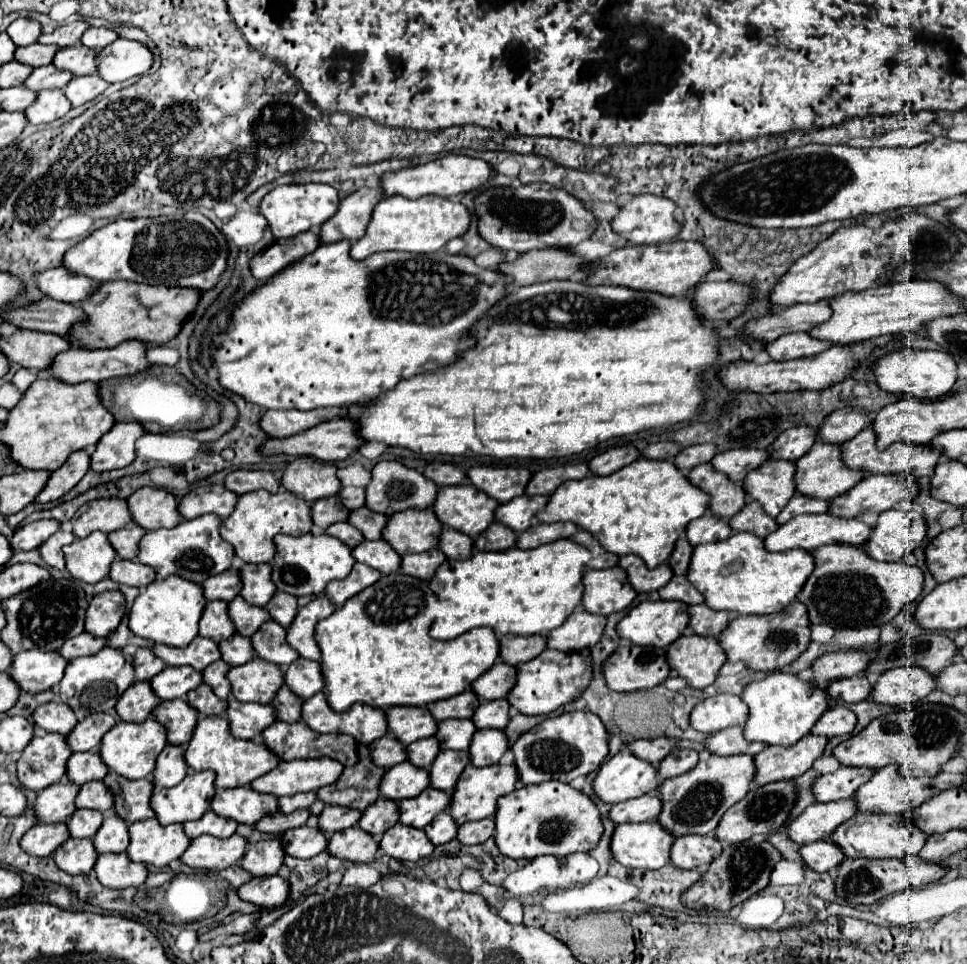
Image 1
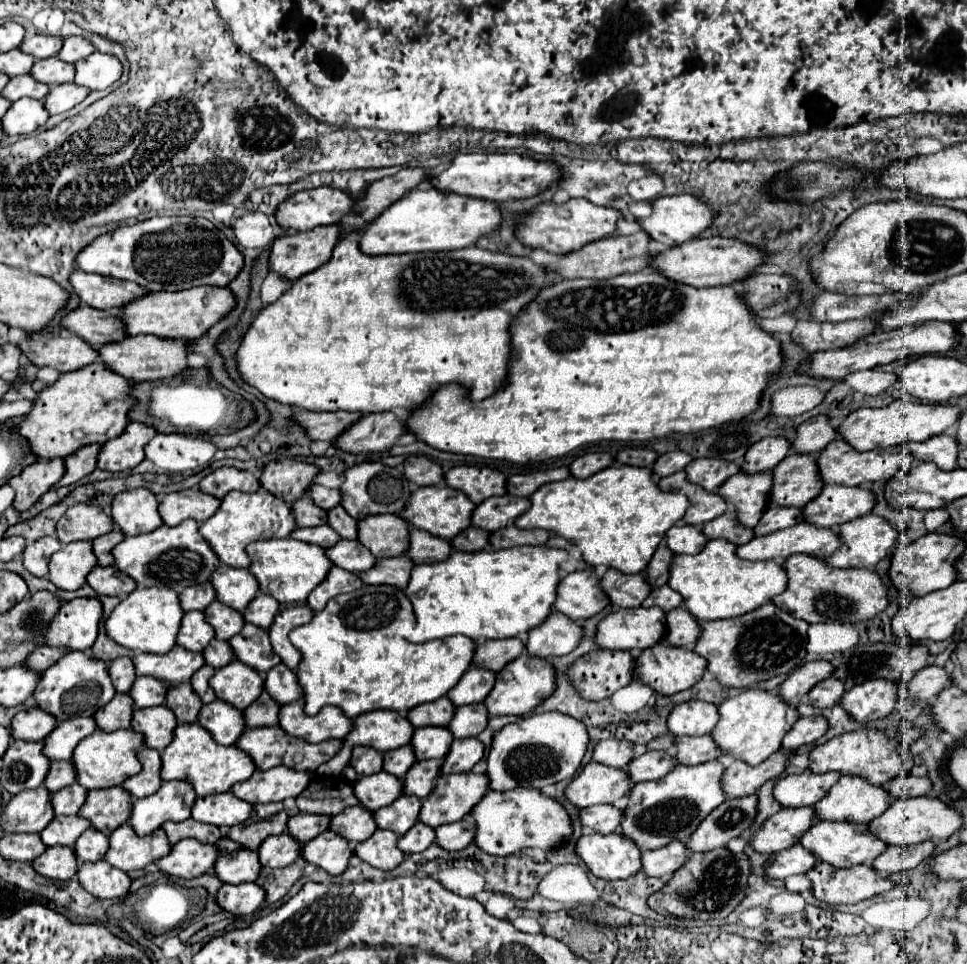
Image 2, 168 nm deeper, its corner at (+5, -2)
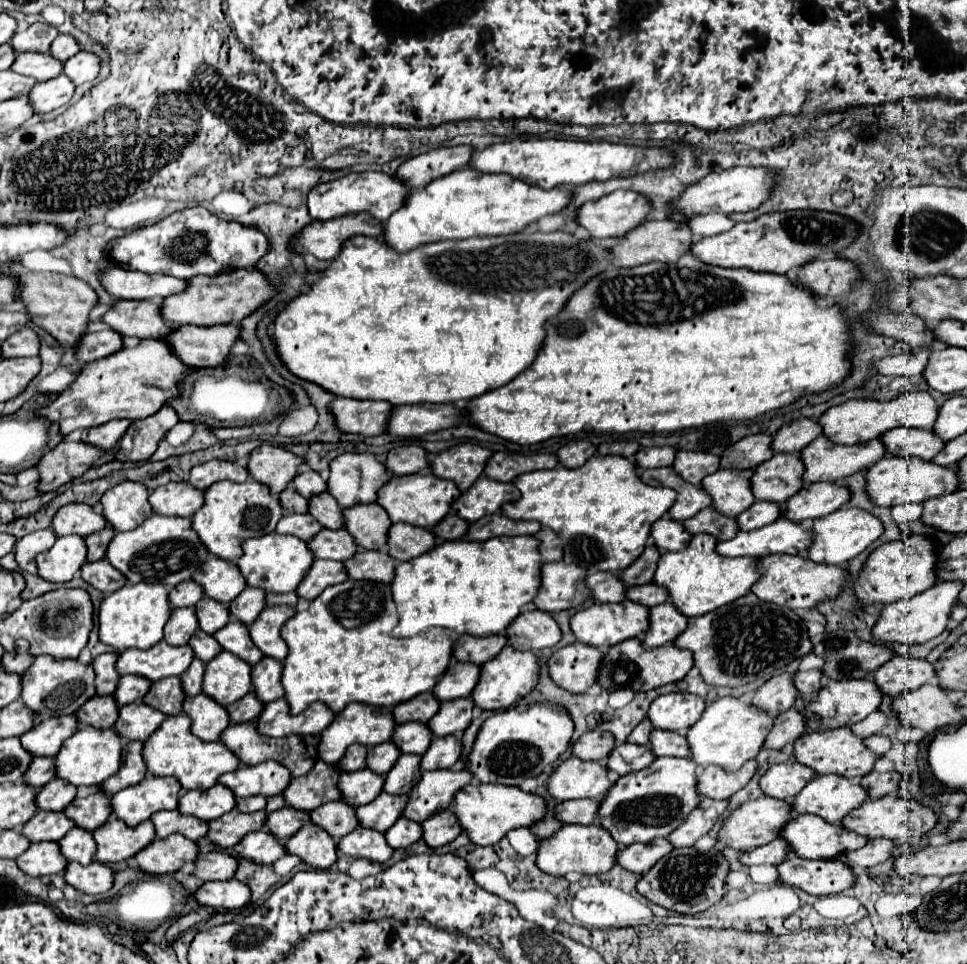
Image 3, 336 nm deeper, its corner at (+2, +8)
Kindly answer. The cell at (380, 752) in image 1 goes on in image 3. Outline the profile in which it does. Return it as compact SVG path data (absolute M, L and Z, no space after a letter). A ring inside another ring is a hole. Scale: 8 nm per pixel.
M359 743L351 745L339 763L339 769L343 771L359 771L365 767L367 767L367 747Z

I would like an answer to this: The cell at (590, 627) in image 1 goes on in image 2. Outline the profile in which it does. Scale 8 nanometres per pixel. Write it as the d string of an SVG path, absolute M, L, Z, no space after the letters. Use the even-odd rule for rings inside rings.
M552 611L546 621L534 629L530 629L528 639L524 643L530 655L550 659L556 655L570 653L582 637L582 627L562 613Z

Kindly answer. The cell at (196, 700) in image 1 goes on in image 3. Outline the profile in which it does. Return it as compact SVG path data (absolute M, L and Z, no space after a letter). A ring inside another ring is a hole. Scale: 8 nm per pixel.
M169 677L161 679L151 685L149 693L143 697L147 705L153 709L163 711L165 715L181 715L183 713L183 701L185 701L185 691L181 687L179 677Z

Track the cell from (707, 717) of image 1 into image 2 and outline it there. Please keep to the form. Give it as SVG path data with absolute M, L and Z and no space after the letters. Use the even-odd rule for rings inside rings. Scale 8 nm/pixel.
M706 701L678 703L668 715L668 733L682 735L708 735L718 723L718 707Z

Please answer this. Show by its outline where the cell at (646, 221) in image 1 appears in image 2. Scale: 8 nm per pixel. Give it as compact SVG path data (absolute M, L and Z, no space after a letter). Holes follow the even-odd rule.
M684 193L684 195L670 195L670 197L658 197L656 201L652 201L654 211L650 217L640 219L642 229L658 243L664 243L668 247L686 243L690 239L696 239L698 235L702 235L712 223L714 223L714 209L702 201L698 195L692 193Z

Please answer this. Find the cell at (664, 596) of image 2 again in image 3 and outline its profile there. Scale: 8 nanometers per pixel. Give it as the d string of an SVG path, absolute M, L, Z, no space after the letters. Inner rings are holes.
M643 585L643 587L631 587L629 597L635 603L643 603L647 607L655 607L659 603L665 603L669 599L669 591L659 587L659 585Z

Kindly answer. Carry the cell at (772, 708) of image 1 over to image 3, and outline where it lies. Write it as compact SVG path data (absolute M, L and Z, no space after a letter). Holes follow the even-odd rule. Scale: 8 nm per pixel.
M721 697L713 701L701 719L687 731L691 757L701 765L721 765L729 771L741 769L749 759L755 759L761 751L771 727L775 723L773 715L767 715L767 711L759 711L753 703L743 701L739 697Z

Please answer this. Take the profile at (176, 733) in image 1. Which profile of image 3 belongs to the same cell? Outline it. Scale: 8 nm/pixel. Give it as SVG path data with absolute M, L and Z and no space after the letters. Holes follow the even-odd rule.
M135 701L119 709L115 729L121 733L121 737L127 737L131 741L133 739L147 741L153 735L153 731L161 727L165 717L167 715L163 715L161 711L153 711L153 707L145 705L143 701Z

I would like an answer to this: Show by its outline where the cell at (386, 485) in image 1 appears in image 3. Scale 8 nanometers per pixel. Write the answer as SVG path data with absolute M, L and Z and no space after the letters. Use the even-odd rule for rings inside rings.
M343 453L331 461L327 491L341 507L375 503L377 493L393 475L373 453Z

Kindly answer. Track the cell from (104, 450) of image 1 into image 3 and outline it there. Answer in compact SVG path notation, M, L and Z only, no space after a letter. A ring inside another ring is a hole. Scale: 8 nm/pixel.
M163 405L161 411L153 413L151 417L133 421L133 425L125 431L117 445L115 459L117 461L147 461L155 449L157 443L165 437L165 433L179 421L177 413Z

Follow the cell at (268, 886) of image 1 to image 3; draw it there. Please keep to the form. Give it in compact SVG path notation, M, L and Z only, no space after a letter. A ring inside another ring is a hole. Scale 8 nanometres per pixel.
M237 879L227 881L207 881L203 887L195 893L197 901L201 905L211 905L215 909L223 911L235 911L249 903L249 887L245 883L239 883Z

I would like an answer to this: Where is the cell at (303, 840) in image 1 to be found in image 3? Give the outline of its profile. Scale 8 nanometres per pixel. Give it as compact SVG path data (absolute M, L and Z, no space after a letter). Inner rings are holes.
M269 829L255 831L241 841L241 857L253 863L273 863L285 853L285 845Z

